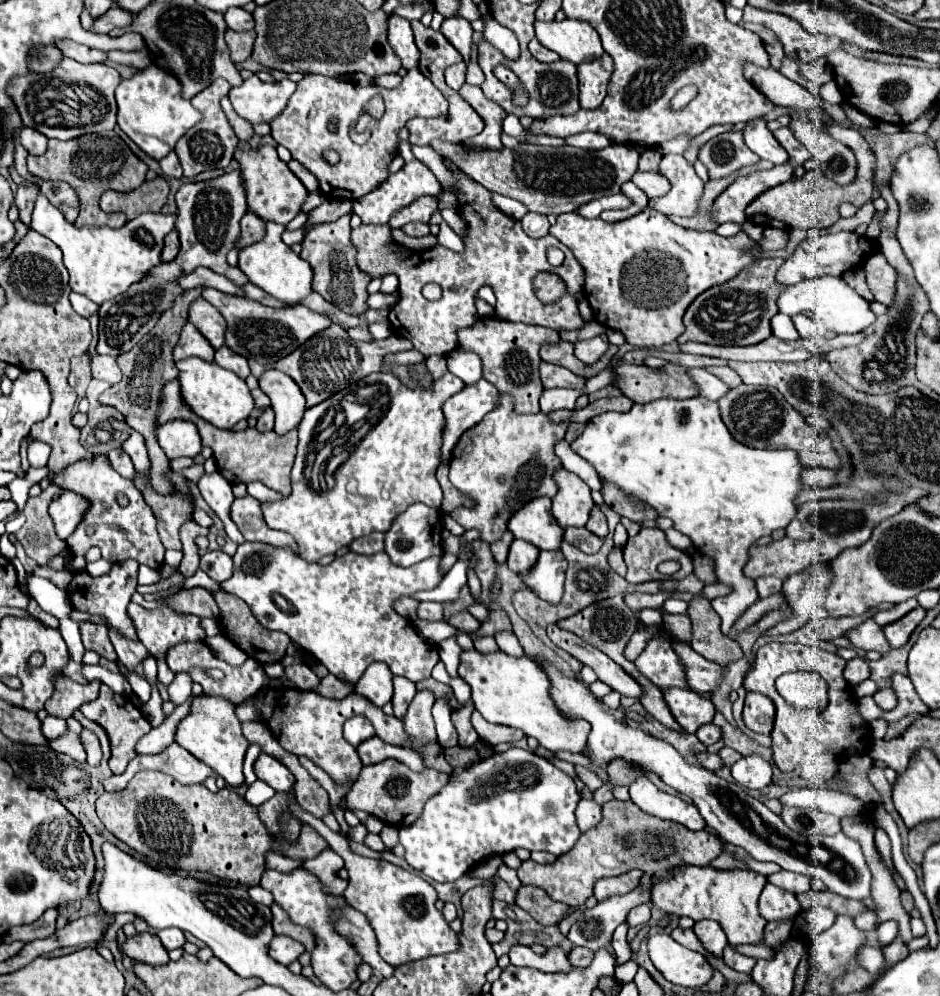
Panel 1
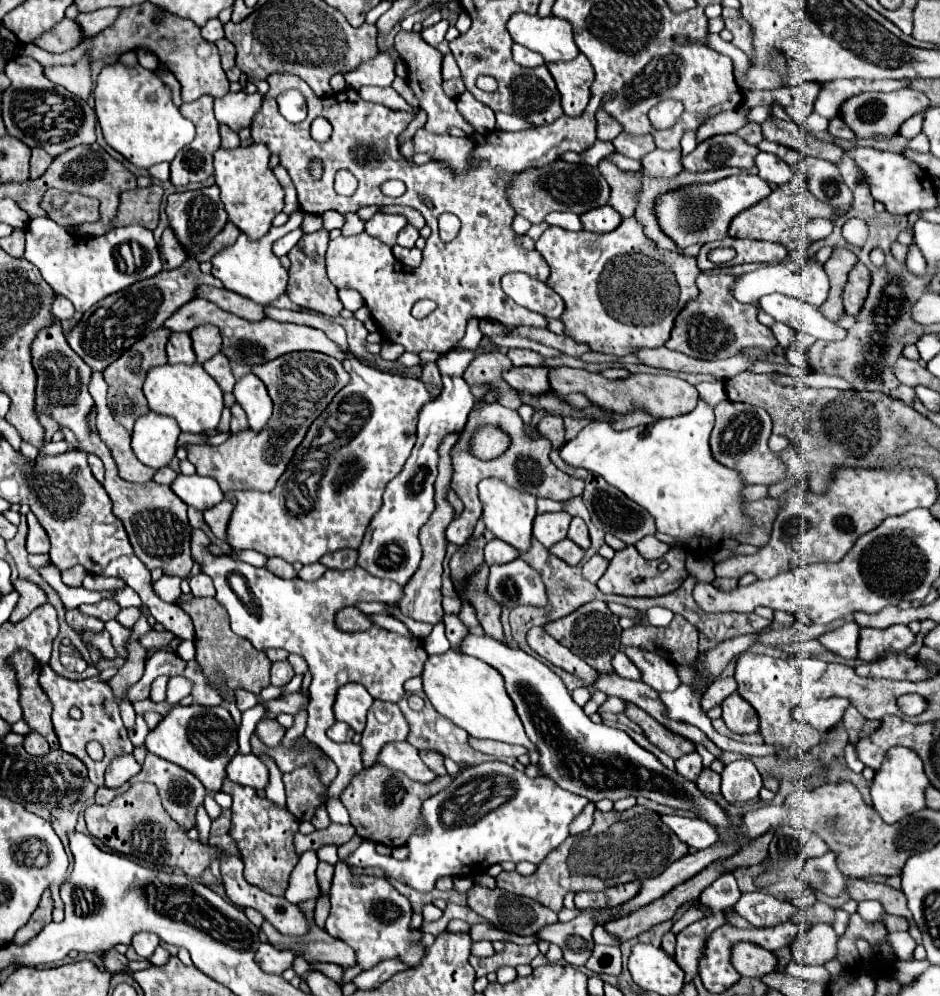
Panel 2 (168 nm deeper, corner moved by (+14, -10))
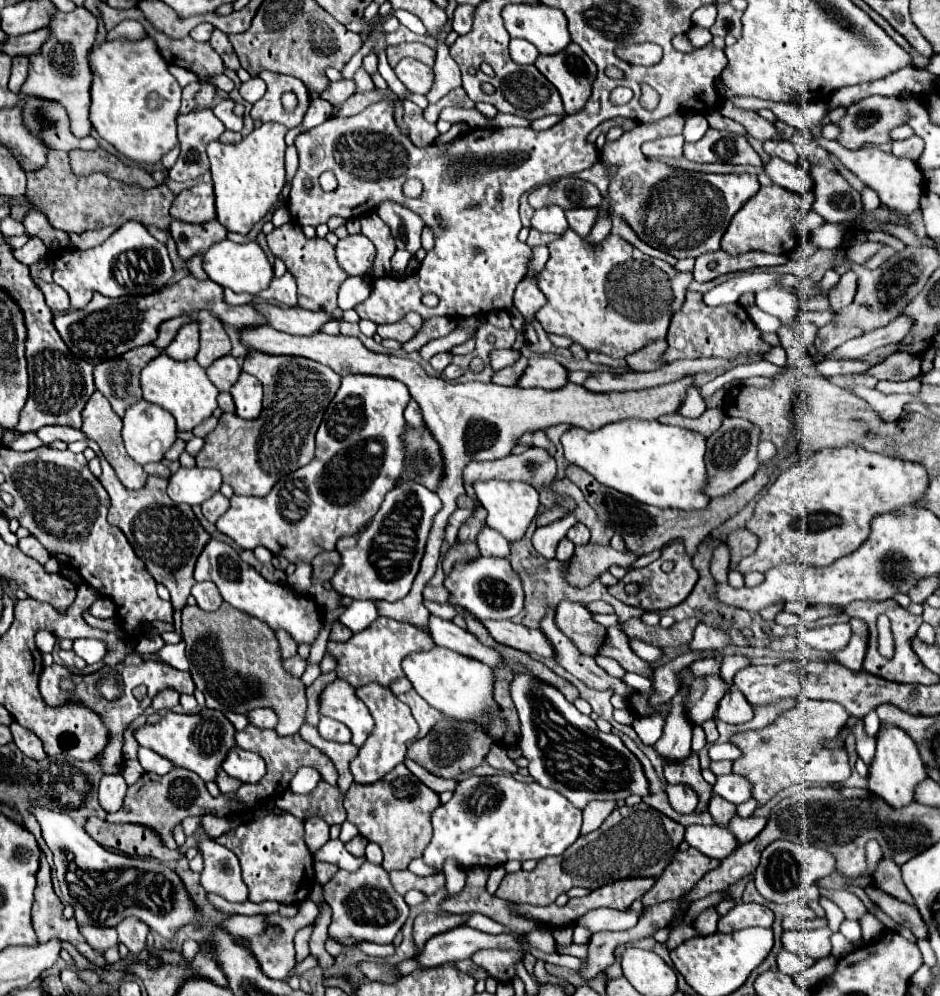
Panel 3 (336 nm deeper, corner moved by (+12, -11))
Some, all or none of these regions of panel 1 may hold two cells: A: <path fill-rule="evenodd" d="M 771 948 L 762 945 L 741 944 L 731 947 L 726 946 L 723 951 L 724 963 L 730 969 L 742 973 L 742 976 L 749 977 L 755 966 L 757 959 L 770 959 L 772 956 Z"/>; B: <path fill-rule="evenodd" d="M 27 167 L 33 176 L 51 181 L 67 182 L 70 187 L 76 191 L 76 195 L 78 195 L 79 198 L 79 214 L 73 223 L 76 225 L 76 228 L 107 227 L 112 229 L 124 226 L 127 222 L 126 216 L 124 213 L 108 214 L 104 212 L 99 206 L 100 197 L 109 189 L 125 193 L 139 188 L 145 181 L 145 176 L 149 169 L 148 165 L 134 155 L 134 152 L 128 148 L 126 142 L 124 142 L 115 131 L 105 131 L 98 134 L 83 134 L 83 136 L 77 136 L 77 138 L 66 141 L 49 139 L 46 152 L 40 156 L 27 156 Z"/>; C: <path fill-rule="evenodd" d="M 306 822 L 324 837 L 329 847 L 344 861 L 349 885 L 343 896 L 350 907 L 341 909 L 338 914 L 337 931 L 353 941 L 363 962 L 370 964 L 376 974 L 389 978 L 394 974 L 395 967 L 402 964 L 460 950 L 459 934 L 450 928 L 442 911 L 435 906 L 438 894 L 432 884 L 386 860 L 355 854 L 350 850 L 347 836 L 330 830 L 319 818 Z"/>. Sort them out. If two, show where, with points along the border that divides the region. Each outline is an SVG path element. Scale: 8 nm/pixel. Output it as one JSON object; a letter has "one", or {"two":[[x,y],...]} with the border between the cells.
{"A":{"two":[[732,949],[744,955],[756,959]]},"B":"one","C":{"two":[[350,907],[355,907],[367,917],[376,937],[380,955],[395,966]]}}

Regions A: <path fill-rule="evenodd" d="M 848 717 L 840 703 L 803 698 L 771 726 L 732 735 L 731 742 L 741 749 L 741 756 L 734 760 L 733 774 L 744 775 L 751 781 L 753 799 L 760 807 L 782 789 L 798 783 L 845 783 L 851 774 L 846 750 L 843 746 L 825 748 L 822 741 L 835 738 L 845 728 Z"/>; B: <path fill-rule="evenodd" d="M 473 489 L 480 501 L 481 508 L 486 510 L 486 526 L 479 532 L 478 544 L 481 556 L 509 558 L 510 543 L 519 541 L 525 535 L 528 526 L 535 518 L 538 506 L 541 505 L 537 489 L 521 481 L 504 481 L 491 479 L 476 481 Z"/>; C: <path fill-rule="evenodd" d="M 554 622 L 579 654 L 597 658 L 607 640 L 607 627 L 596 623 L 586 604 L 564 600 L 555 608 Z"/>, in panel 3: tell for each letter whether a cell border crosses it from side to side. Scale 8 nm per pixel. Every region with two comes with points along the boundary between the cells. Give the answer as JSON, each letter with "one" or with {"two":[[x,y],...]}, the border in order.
{"A":"one","B":{"two":[[486,526],[497,530],[509,543]]},"C":"one"}

